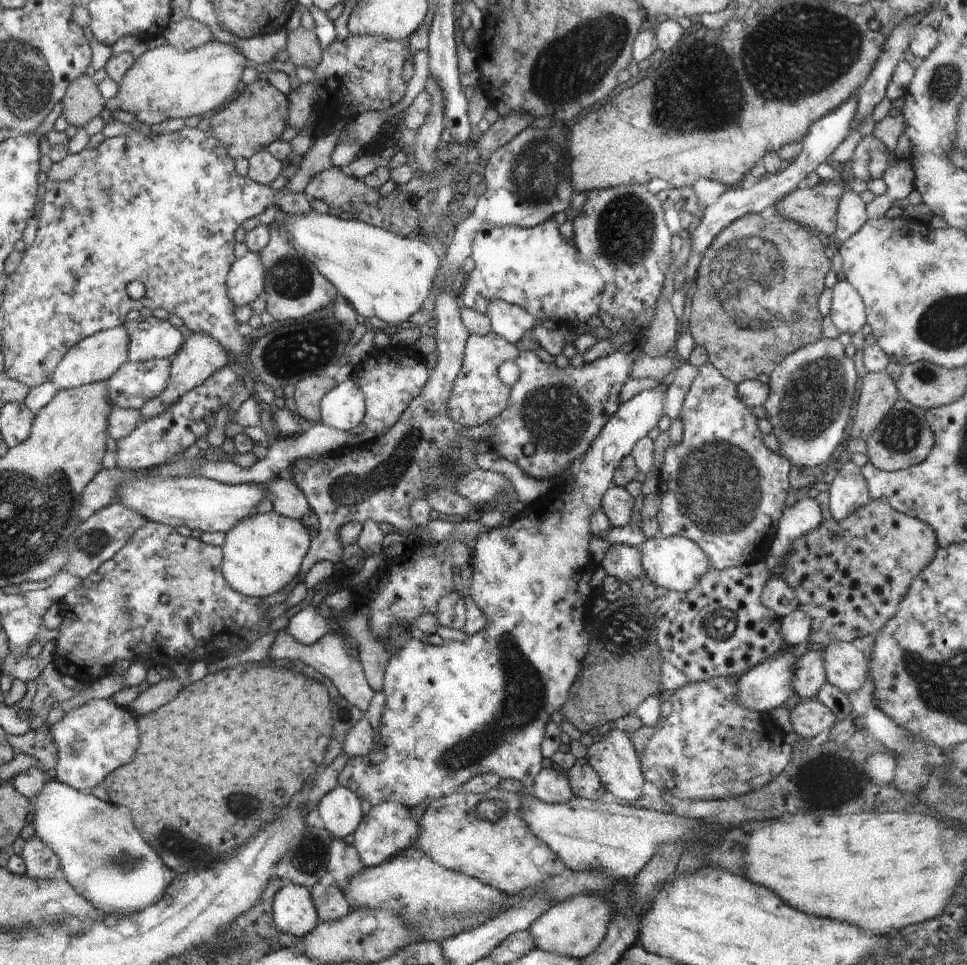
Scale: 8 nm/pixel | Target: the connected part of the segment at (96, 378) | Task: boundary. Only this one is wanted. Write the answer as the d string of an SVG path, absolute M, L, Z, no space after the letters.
M122 325L88 336L66 352L51 382L60 389L70 389L110 379L129 361L129 343L129 332Z

